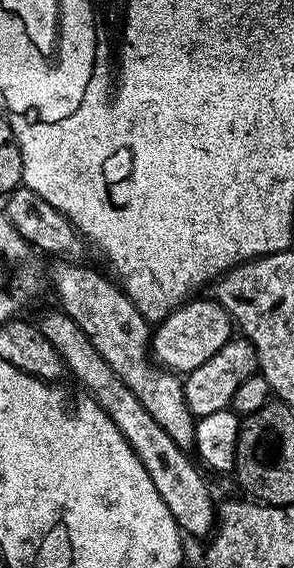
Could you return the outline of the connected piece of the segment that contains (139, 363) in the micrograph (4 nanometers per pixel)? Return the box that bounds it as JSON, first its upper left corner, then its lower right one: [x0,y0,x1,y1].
[49,260,197,448]

